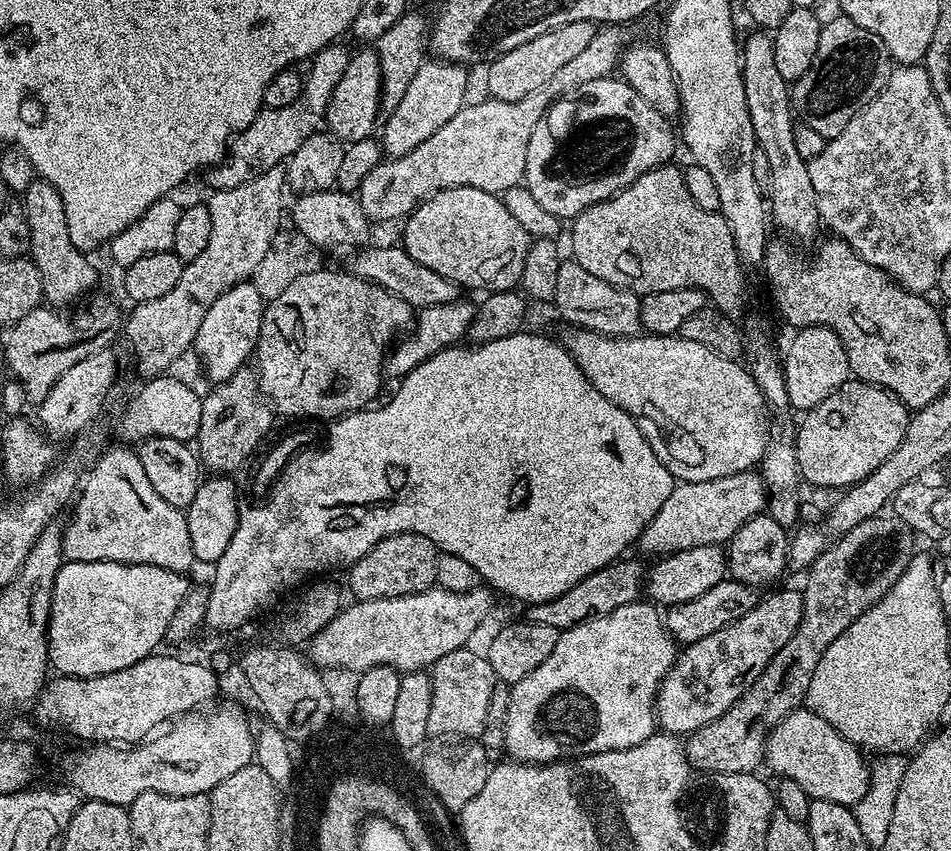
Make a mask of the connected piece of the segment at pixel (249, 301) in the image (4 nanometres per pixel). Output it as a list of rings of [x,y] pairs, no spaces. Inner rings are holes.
[[[245,282],[236,284],[230,290],[226,290],[226,294],[218,297],[210,306],[210,310],[206,310],[206,318],[202,318],[202,326],[198,326],[194,352],[200,355],[200,360],[204,363],[204,372],[212,379],[212,382],[228,380],[235,372],[241,371],[247,365],[244,363],[247,360],[249,363],[250,357],[255,353],[256,343],[260,337],[266,300],[265,297],[260,297],[260,292],[254,285],[255,283]]]

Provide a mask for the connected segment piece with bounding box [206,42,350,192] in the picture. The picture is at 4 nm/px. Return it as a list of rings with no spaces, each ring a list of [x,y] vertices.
[[[340,42],[330,44],[311,57],[312,73],[307,73],[304,93],[290,106],[264,108],[254,118],[254,122],[246,126],[246,130],[234,137],[226,153],[226,159],[207,169],[209,189],[221,192],[227,188],[237,188],[250,182],[255,176],[262,175],[266,170],[284,164],[289,156],[296,153],[298,146],[302,146],[302,142],[306,142],[306,138],[321,127],[322,117],[328,109],[334,86],[338,86],[350,63],[350,52],[348,56],[342,45]]]

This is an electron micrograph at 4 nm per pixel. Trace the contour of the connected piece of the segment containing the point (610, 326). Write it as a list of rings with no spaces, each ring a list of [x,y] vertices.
[[[568,258],[558,270],[558,290],[554,301],[564,311],[565,321],[618,336],[634,336],[641,331],[641,297],[626,288],[606,282],[586,270],[575,258]]]

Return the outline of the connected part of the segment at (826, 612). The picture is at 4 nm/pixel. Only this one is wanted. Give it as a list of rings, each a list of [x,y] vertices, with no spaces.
[[[888,514],[874,515],[840,538],[837,544],[835,541],[825,548],[807,569],[808,581],[802,585],[804,620],[800,629],[778,654],[774,654],[754,686],[750,686],[726,714],[714,718],[714,722],[687,737],[686,759],[693,769],[716,772],[717,777],[739,772],[755,773],[756,767],[765,763],[764,745],[773,728],[807,701],[810,678],[822,654],[826,654],[826,646],[892,589],[914,555],[912,529]]]

